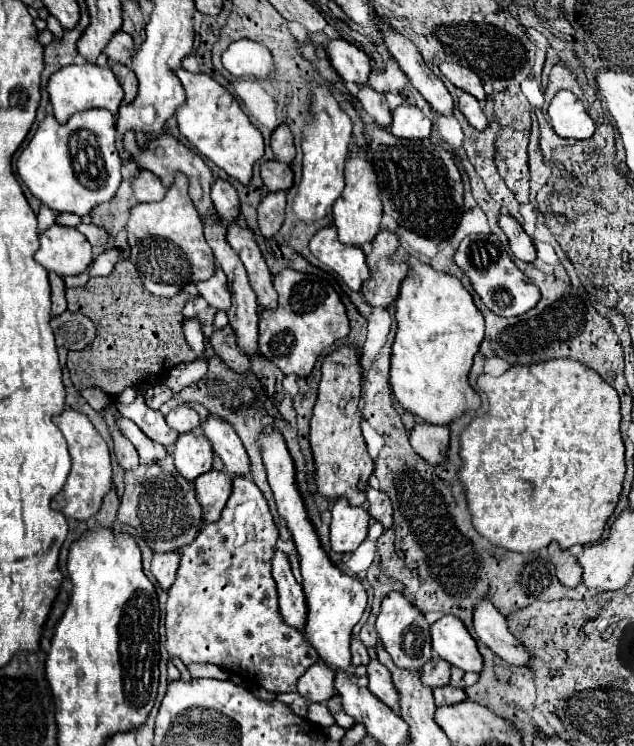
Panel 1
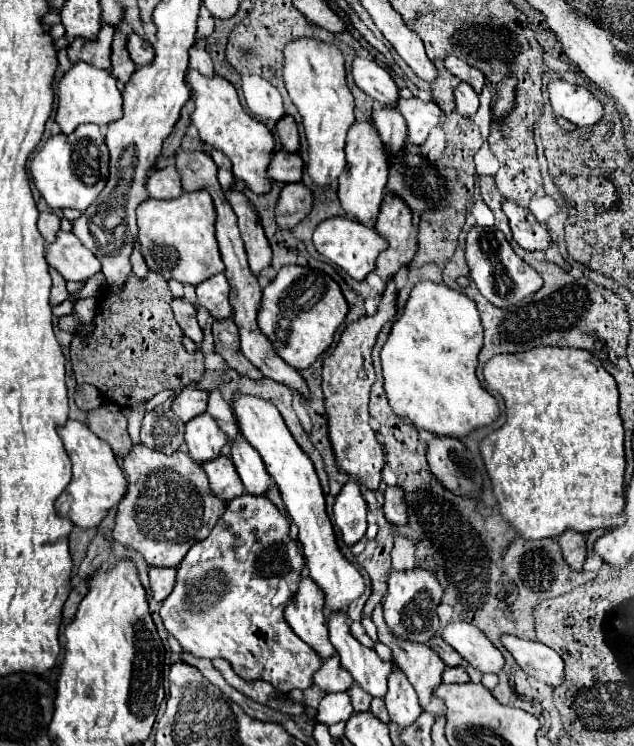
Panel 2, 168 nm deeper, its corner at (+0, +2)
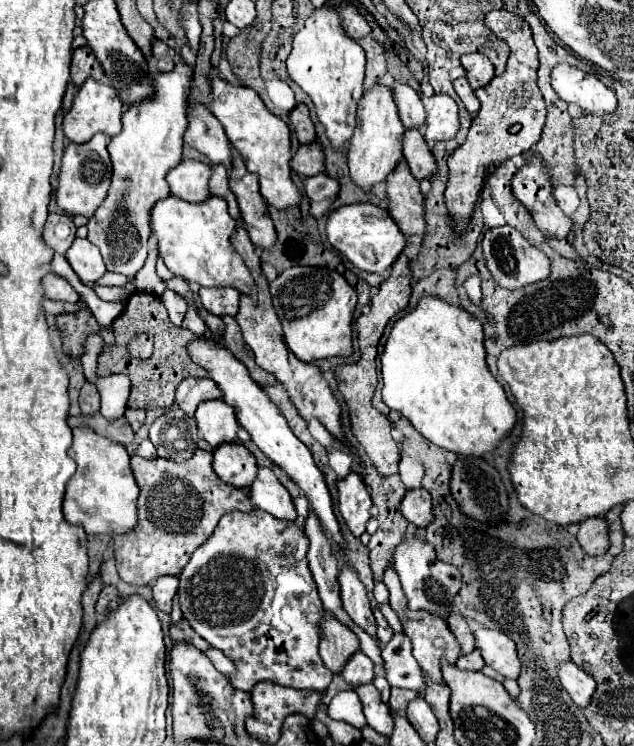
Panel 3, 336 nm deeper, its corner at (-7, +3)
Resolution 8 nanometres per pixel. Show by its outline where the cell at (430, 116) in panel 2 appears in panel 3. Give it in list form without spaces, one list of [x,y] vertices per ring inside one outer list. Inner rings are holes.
[[[434,94],[430,98],[422,96],[422,102],[428,112],[426,126],[422,128],[426,142],[440,142],[454,138],[460,128],[458,104],[448,94]]]

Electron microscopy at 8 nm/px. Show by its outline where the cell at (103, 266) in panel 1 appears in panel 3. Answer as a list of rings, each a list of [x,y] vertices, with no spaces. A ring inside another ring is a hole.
[[[152,248],[152,250],[148,252],[148,258],[146,258],[144,266],[142,266],[140,271],[136,274],[134,284],[138,291],[160,296],[166,288],[164,288],[164,282],[160,280],[160,276],[158,276],[158,274],[156,274],[156,270],[154,270],[156,254],[158,254],[158,250],[156,250],[156,248]]]

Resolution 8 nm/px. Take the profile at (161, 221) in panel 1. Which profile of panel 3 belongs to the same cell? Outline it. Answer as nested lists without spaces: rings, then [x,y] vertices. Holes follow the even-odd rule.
[[[168,196],[156,202],[152,210],[152,230],[158,238],[160,256],[172,274],[182,276],[188,282],[198,282],[200,286],[232,286],[200,288],[200,302],[208,312],[216,316],[236,316],[240,292],[246,296],[254,294],[254,278],[230,242],[236,232],[236,220],[228,214],[224,198],[212,196],[208,202],[192,204],[176,196]]]

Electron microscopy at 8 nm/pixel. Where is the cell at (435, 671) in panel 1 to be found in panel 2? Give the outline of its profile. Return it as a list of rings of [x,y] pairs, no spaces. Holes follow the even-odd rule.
[[[433,637],[431,641],[429,641],[429,645],[431,645],[431,649],[441,657],[441,661],[445,663],[445,667],[459,667],[461,665],[461,657],[457,655],[457,651],[453,651],[441,637]]]

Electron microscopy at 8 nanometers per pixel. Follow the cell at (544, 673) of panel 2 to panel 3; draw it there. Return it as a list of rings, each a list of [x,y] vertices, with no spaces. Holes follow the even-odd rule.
[[[562,662],[558,666],[558,678],[560,678],[560,684],[566,688],[566,692],[572,696],[572,700],[578,706],[586,708],[592,702],[592,696],[598,684],[588,672],[578,668],[574,662]]]

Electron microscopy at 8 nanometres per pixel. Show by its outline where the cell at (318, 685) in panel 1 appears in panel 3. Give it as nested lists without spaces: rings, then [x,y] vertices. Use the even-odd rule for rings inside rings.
[[[356,652],[344,666],[342,674],[340,674],[346,682],[360,686],[364,682],[372,682],[374,680],[374,662],[364,654],[364,652]]]

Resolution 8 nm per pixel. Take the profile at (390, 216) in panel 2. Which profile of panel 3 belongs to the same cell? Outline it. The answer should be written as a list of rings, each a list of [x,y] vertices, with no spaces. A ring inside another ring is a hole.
[[[402,160],[388,174],[388,198],[390,216],[396,220],[406,238],[424,236],[424,196],[420,182],[412,176],[408,164]]]

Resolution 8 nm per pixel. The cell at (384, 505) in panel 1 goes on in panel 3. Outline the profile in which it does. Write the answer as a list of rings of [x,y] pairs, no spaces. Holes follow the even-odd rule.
[[[420,488],[420,490],[408,490],[408,494],[404,496],[404,502],[400,506],[402,506],[404,518],[408,522],[416,524],[418,528],[426,528],[434,520],[432,496],[424,488]]]

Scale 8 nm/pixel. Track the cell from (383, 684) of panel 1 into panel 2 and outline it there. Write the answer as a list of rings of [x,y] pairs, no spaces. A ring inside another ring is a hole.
[[[393,671],[389,675],[389,691],[385,695],[385,705],[391,721],[399,727],[411,725],[421,715],[417,695],[403,671]]]

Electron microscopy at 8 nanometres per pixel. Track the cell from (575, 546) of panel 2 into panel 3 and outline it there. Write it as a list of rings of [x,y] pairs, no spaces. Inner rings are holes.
[[[588,518],[580,524],[578,542],[590,556],[600,556],[608,550],[608,522],[604,518]]]

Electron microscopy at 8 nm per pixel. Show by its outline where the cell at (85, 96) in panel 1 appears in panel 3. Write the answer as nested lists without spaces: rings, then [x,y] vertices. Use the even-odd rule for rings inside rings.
[[[88,78],[82,84],[82,88],[78,90],[78,94],[74,96],[72,108],[64,114],[64,124],[62,124],[64,136],[74,144],[88,142],[88,138],[92,138],[98,132],[108,134],[108,136],[116,136],[122,128],[120,116],[122,116],[122,102],[120,102],[116,90],[106,82],[96,82],[94,78]]]

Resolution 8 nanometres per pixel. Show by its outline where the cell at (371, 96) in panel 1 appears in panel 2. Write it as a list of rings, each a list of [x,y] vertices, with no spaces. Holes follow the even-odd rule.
[[[381,107],[379,111],[371,113],[371,121],[383,139],[385,145],[389,145],[391,153],[397,155],[401,147],[405,147],[405,119],[401,119],[401,113],[395,107]]]

